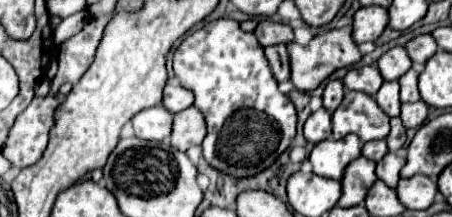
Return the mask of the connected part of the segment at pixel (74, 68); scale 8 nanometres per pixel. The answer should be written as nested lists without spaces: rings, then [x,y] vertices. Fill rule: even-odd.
[[[96,18],[94,22],[88,22],[80,34],[72,36],[60,46],[60,54],[58,54],[60,68],[52,80],[54,90],[58,90],[66,82],[76,84],[84,76],[84,72],[90,68],[94,60],[94,52],[100,44],[108,20],[110,18]]]

